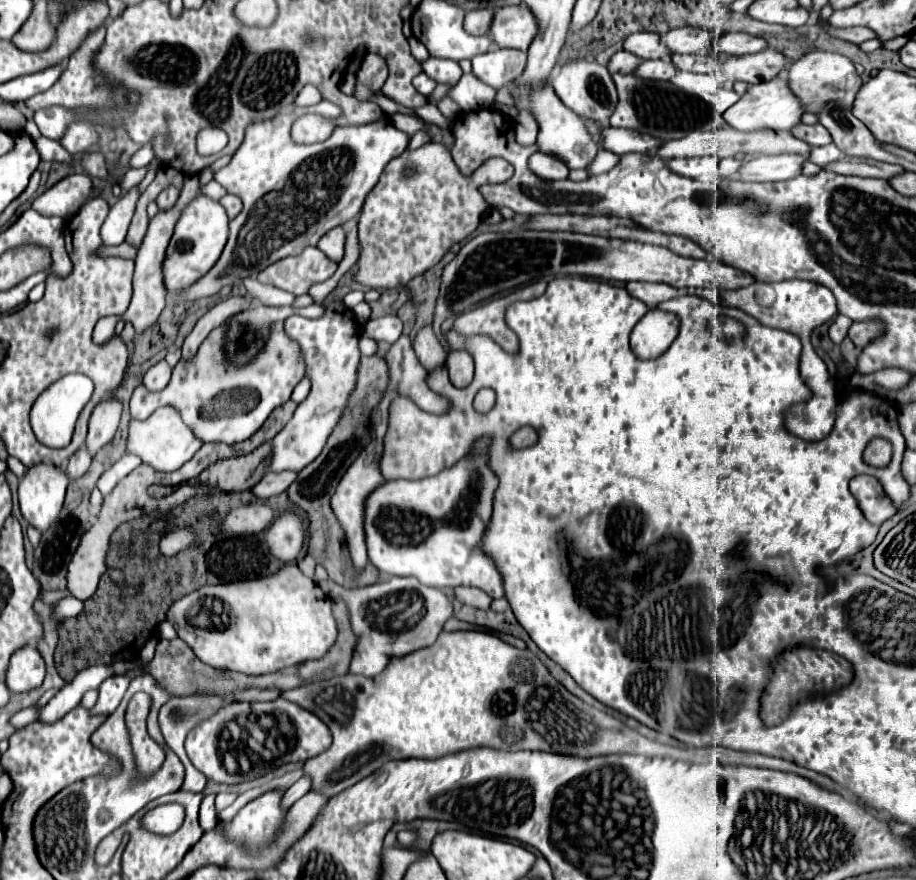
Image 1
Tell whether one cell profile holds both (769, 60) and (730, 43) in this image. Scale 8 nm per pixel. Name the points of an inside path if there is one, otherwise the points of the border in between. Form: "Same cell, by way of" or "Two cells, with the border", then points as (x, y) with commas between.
Two cells, with the border (729, 56), (748, 56), (753, 55), (754, 53), (764, 52), (766, 49), (770, 48)

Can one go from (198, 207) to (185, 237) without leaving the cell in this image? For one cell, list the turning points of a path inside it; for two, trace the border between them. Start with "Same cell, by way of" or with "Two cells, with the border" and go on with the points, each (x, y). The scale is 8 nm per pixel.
Same cell, by way of (200, 220)

